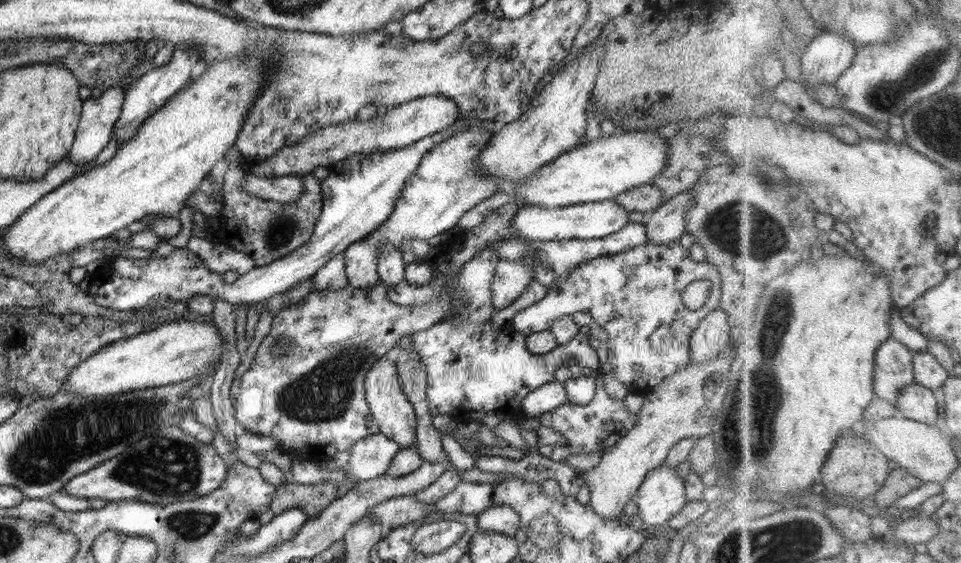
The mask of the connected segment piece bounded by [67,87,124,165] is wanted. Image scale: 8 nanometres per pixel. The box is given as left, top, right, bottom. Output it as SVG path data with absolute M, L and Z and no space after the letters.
M112 87L102 91L98 98L88 98L83 100L81 117L75 132L75 141L67 156L76 164L85 164L85 162L94 161L96 156L102 152L113 134L115 122L121 115L121 106L123 103L124 93L120 87Z

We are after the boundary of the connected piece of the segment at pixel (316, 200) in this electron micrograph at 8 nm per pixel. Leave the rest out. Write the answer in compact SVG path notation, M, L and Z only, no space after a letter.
M232 145L227 153L223 156L222 162L218 162L213 166L213 172L221 179L222 187L222 202L223 211L218 216L221 219L221 235L222 241L226 245L236 252L242 252L248 255L254 263L255 267L262 268L262 266L268 266L272 262L280 260L284 256L293 253L299 247L302 247L311 238L314 225L318 220L322 208L322 195L321 195L321 183L320 180L314 178L311 174L303 176L303 190L302 196L298 197L298 200L292 202L286 202L283 205L281 203L268 201L266 199L249 195L243 189L243 182L245 182L246 170L242 168L240 164L244 162L245 156L239 153L236 145Z

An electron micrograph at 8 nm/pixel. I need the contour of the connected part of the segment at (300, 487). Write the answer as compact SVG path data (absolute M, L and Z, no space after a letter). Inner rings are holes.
M330 481L316 484L288 483L277 487L269 509L274 516L285 510L299 508L310 518L317 517L339 496L338 487Z

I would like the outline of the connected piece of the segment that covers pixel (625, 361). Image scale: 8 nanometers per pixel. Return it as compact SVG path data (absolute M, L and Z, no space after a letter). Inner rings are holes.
M678 241L670 242L670 244L645 243L620 254L594 258L592 261L580 264L570 271L566 278L562 278L558 285L554 284L548 289L542 300L516 312L510 324L514 330L531 335L549 330L552 323L562 316L573 316L576 312L589 313L598 326L604 328L608 334L608 340L604 345L608 349L608 362L614 365L614 377L630 387L630 390L645 393L654 386L659 386L664 378L687 368L691 362L690 335L702 323L702 319L708 315L708 312L718 307L722 281L716 266L708 262L694 262L690 259L688 250L682 248ZM698 280L708 280L712 283L710 298L701 310L688 310L682 304L681 292Z

